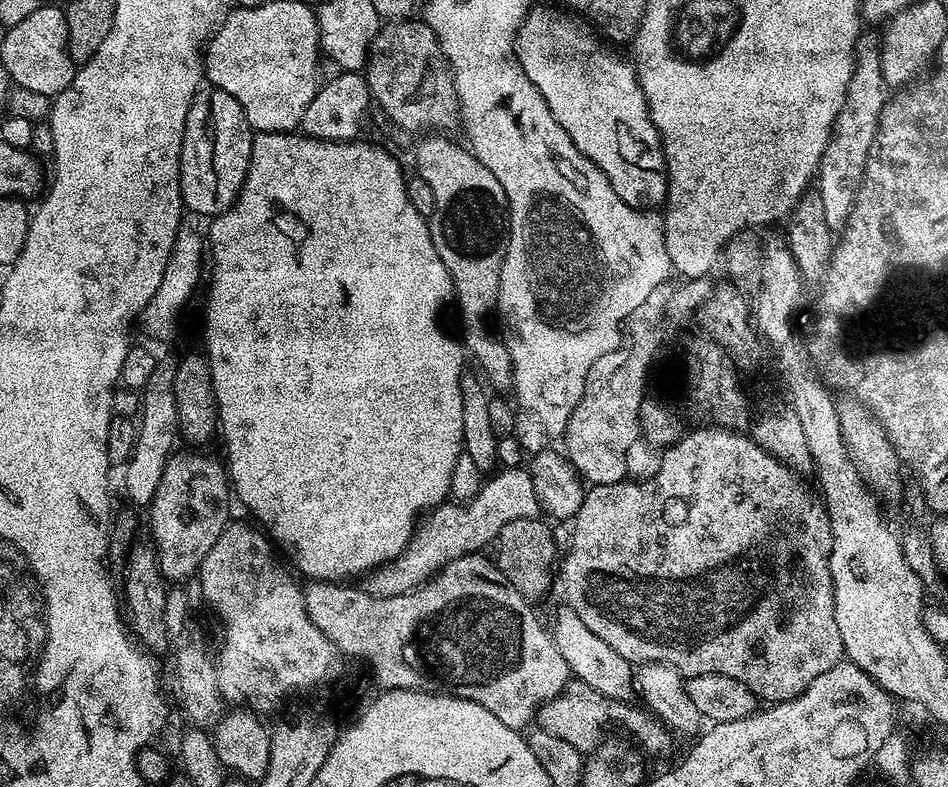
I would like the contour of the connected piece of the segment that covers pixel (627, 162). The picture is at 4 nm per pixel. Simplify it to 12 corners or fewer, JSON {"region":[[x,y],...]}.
{"region":[[529,8],[516,59],[622,202],[668,199],[635,67],[579,15]]}

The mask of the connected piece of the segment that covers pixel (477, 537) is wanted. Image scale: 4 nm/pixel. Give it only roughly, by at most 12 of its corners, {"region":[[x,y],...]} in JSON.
{"region":[[527,467],[500,468],[467,503],[423,517],[372,596],[411,592],[489,547],[506,522],[541,515]]}

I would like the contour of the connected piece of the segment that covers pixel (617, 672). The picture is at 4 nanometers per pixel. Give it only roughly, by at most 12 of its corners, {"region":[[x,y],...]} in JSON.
{"region":[[567,606],[550,623],[583,687],[631,701],[634,665]]}

